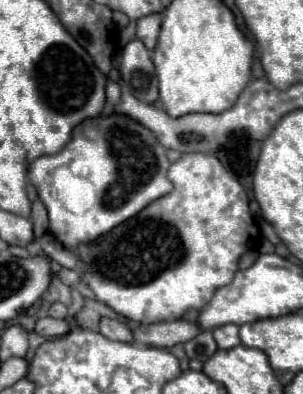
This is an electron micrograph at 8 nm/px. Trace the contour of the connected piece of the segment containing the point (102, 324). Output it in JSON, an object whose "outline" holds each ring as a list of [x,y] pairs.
{"outline":[[[103,317],[99,321],[99,333],[105,335],[107,339],[115,339],[115,341],[131,341],[131,329],[119,321],[119,319],[111,319],[111,317]]]}

